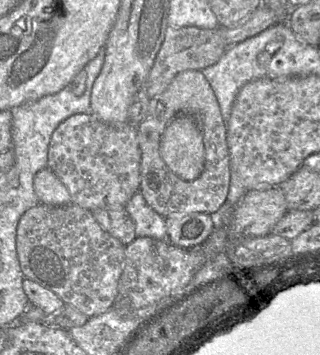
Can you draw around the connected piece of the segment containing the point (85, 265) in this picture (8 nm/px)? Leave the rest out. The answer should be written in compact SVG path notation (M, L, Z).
M38 203L20 218L16 249L22 273L88 318L111 309L125 258L125 246L105 232L91 211L78 205Z

